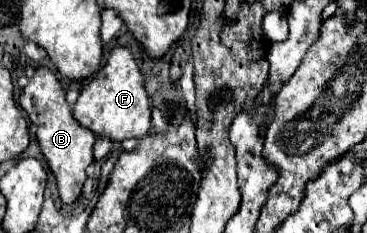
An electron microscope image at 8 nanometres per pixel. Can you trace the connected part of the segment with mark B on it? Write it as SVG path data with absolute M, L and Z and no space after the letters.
M37 67L35 75L29 79L27 87L23 89L19 103L27 111L29 119L37 125L37 141L39 141L41 151L47 157L49 167L57 179L61 199L65 203L73 203L81 195L83 183L87 179L85 169L93 161L95 133L87 131L87 127L83 127L73 117L73 111L65 97L65 89L61 87L55 71L49 67Z

